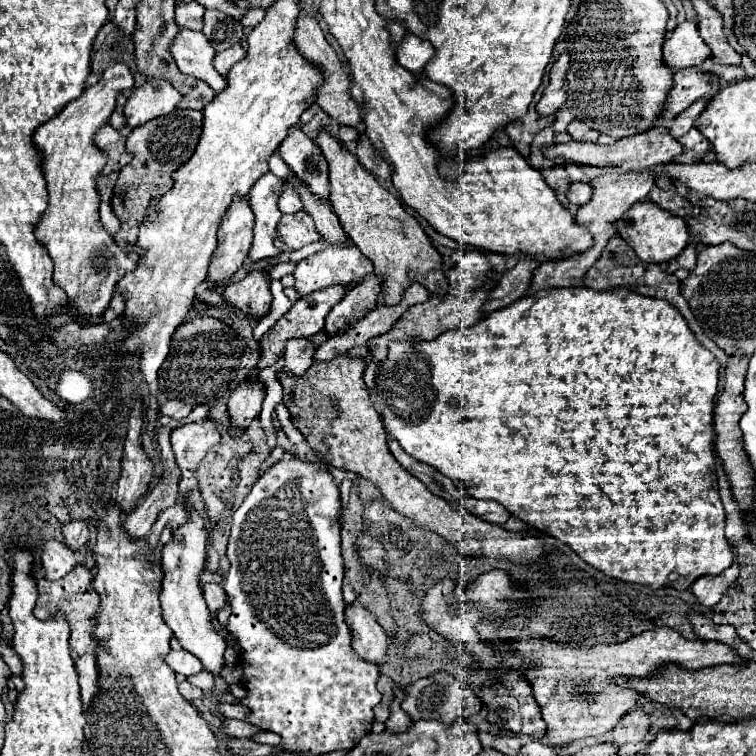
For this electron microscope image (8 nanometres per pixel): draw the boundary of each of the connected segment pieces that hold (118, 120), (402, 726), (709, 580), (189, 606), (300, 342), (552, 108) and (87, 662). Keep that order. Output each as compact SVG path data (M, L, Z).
M118 95L118 103L116 103L116 111L114 111L114 115L110 117L110 121L108 121L108 125L112 125L114 129L118 129L118 131L126 131L126 115L124 115L124 105L126 105L126 97L124 95Z
M404 691L398 693L398 697L394 699L390 719L386 721L386 731L390 731L390 733L402 733L402 731L408 731L410 725L412 725L410 717L400 709L400 701L402 701L402 697L404 697Z
M734 553L734 561L732 561L730 569L724 569L720 575L698 577L690 589L696 595L698 603L702 603L704 607L714 607L722 599L722 595L726 593L730 583L736 581L738 573L740 573L740 561L738 561L738 555Z
M186 503L186 505L190 509L190 521L174 533L174 539L162 551L164 581L162 581L160 601L162 601L164 621L174 631L174 637L180 641L182 649L196 655L202 661L206 671L220 675L222 667L226 665L226 661L224 661L226 641L212 627L212 615L206 607L206 601L202 597L202 589L198 583L198 575L200 575L204 561L206 561L206 537L208 535L204 529L204 519L198 515L198 511L192 509L190 503Z
M288 339L284 351L284 359L286 359L284 371L294 375L304 375L308 367L314 363L314 351L316 347L312 345L310 339Z
M562 53L556 59L556 63L554 63L554 67L550 71L550 83L544 89L542 99L536 105L536 111L540 115L552 115L552 113L556 113L564 105L564 101L566 101L566 71L568 71L568 61L570 59L568 59L566 53Z
M82 655L76 659L76 671L80 675L80 693L82 693L82 703L84 707L90 707L94 703L94 697L98 695L98 679L100 679L100 669L96 663L94 655Z

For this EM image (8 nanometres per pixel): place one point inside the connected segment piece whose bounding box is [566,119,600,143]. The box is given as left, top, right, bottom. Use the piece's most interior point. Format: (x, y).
(578, 131)

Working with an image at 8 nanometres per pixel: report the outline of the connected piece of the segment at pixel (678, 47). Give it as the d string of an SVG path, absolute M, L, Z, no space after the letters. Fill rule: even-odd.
M694 21L680 23L664 43L664 63L674 69L702 65L712 55Z

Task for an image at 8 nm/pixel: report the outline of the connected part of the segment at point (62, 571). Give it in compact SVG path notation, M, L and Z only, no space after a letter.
M48 539L44 543L40 559L42 559L42 567L46 571L46 579L50 579L50 581L64 577L76 565L74 553L64 543L60 543L56 539Z

